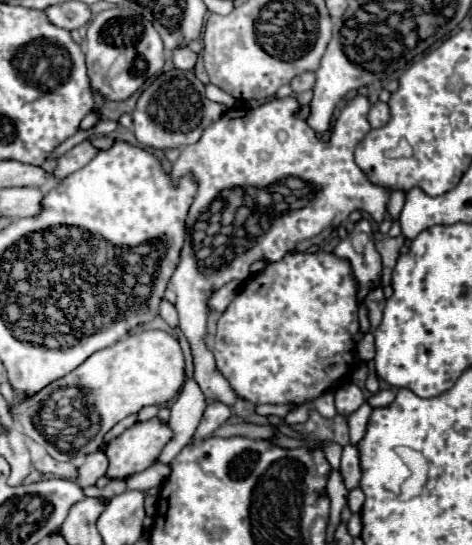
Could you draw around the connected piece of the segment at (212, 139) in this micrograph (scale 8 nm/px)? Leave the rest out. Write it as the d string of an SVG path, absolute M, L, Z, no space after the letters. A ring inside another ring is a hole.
M361 95L353 97L349 105L343 107L341 113L337 115L333 129L329 133L329 139L323 139L323 135L307 127L303 119L295 117L295 111L297 111L295 97L273 99L257 109L233 107L219 121L205 127L197 143L185 145L181 149L179 159L173 163L171 175L175 179L183 177L185 173L193 173L199 185L187 217L187 237L181 249L181 263L177 265L171 277L171 285L175 287L175 293L177 293L175 307L179 313L179 329L187 337L193 353L193 365L195 365L193 379L201 387L207 403L219 401L233 407L237 399L227 379L223 379L223 375L215 371L215 359L213 359L213 353L209 351L209 339L207 339L209 305L207 303L211 295L233 279L245 281L249 277L249 267L255 261L259 259L279 261L285 253L295 249L301 241L319 235L331 223L343 223L349 217L349 213L355 209L369 213L377 223L383 221L391 191L387 187L373 185L353 159L353 151L357 143L371 129L367 121L369 107L371 103L367 97L361 97ZM235 185L241 185L241 189L243 185L249 185L249 189L253 187L253 195L249 193L249 197L253 197L255 201L253 209L243 207L243 209L237 209L235 213L235 199L229 203L229 193L235 193Z

